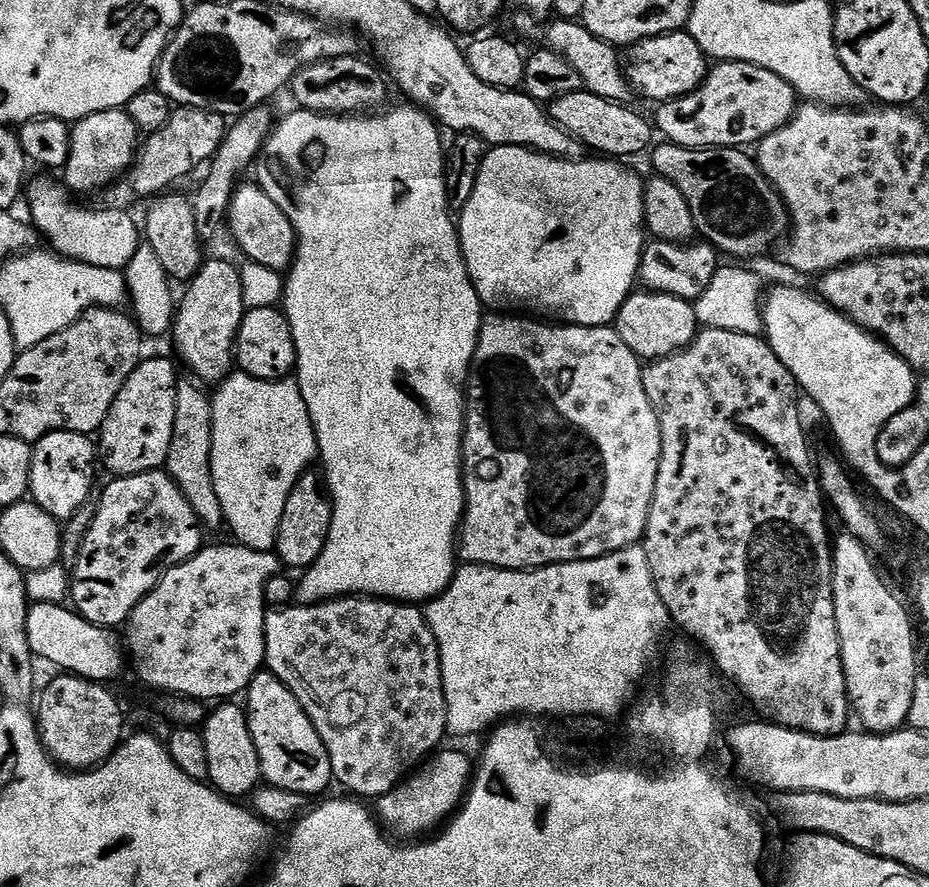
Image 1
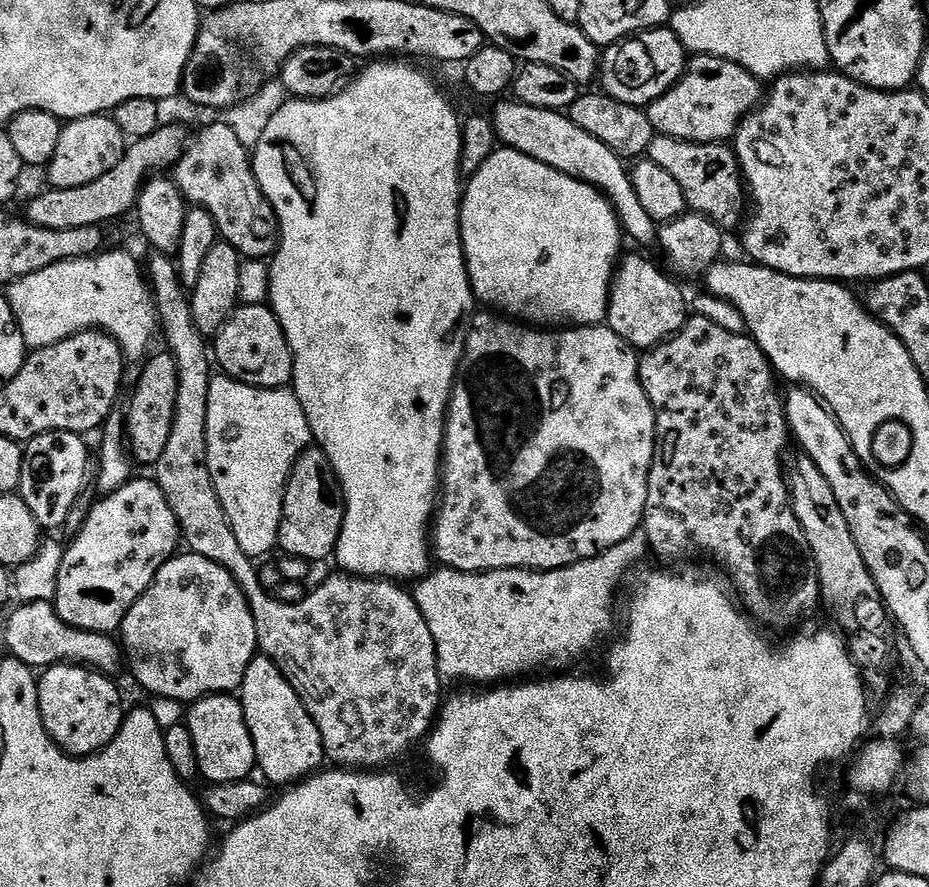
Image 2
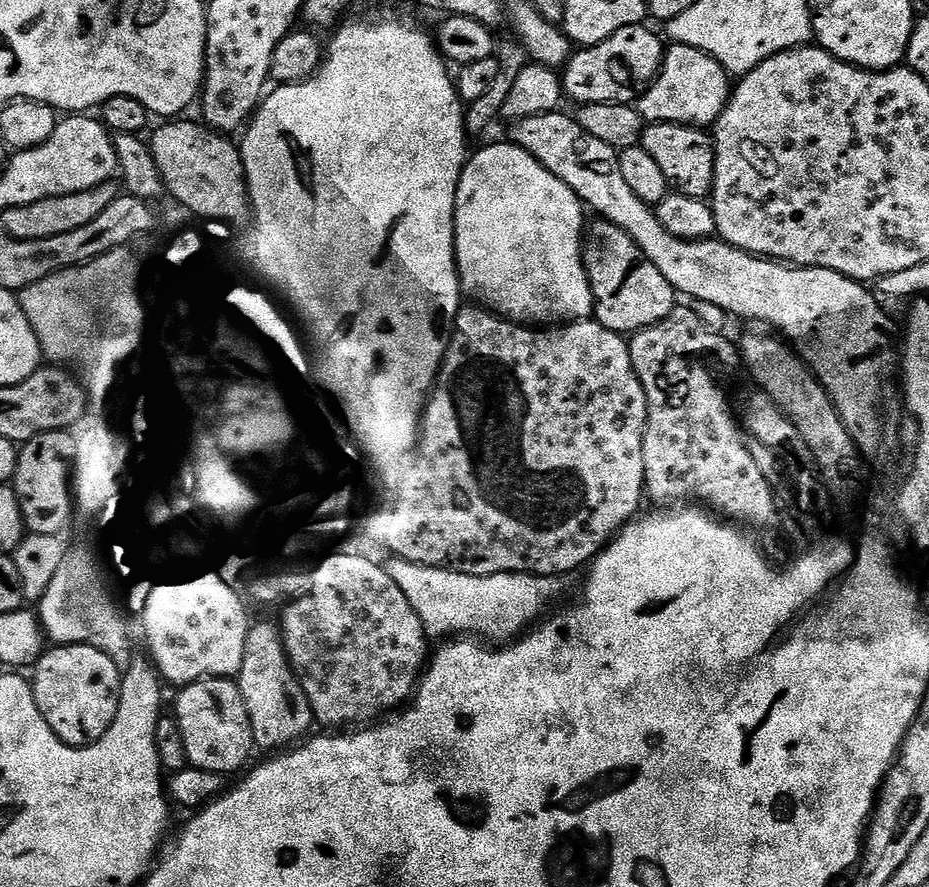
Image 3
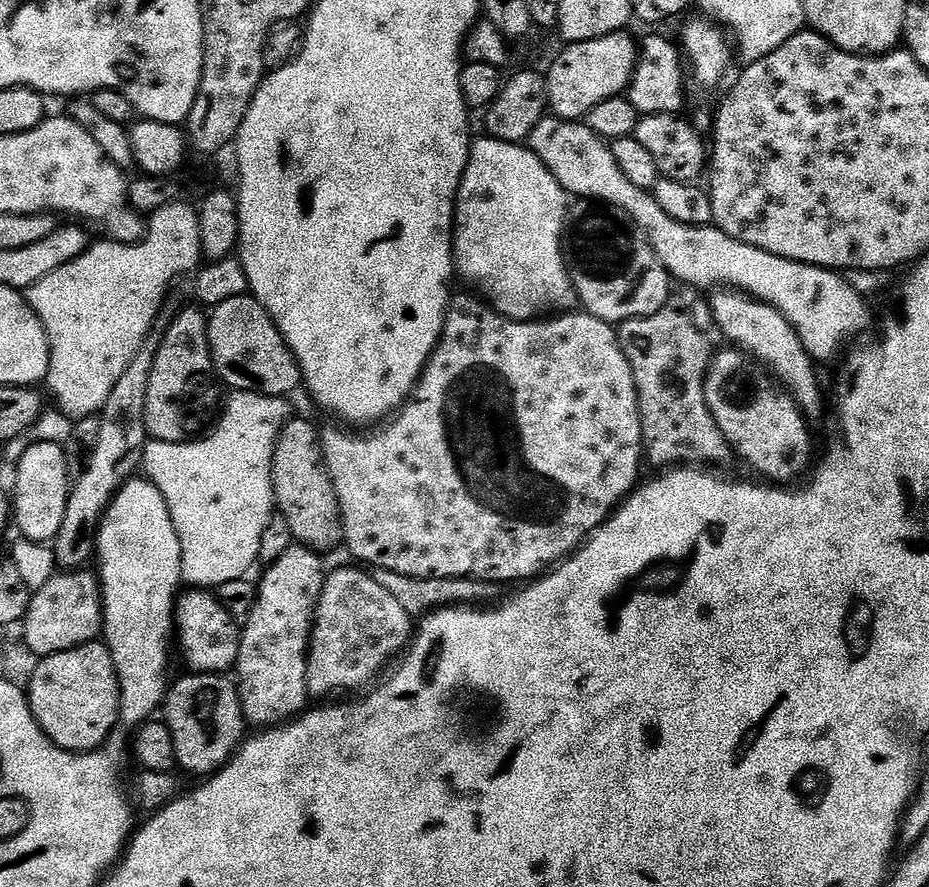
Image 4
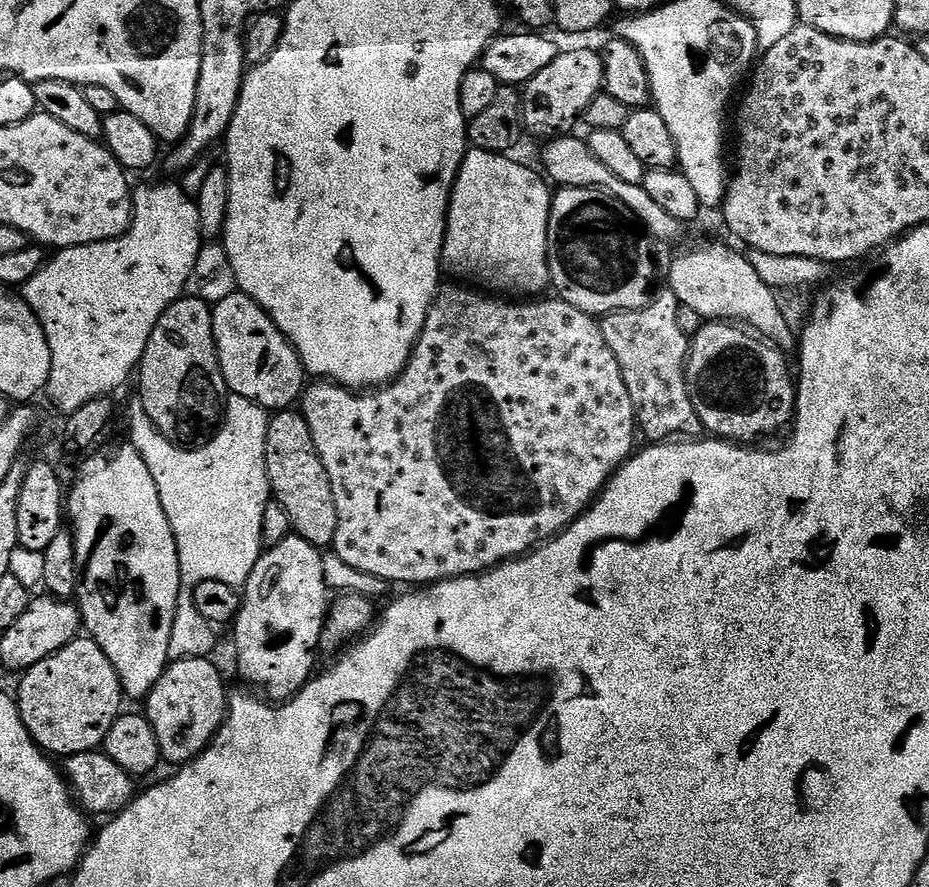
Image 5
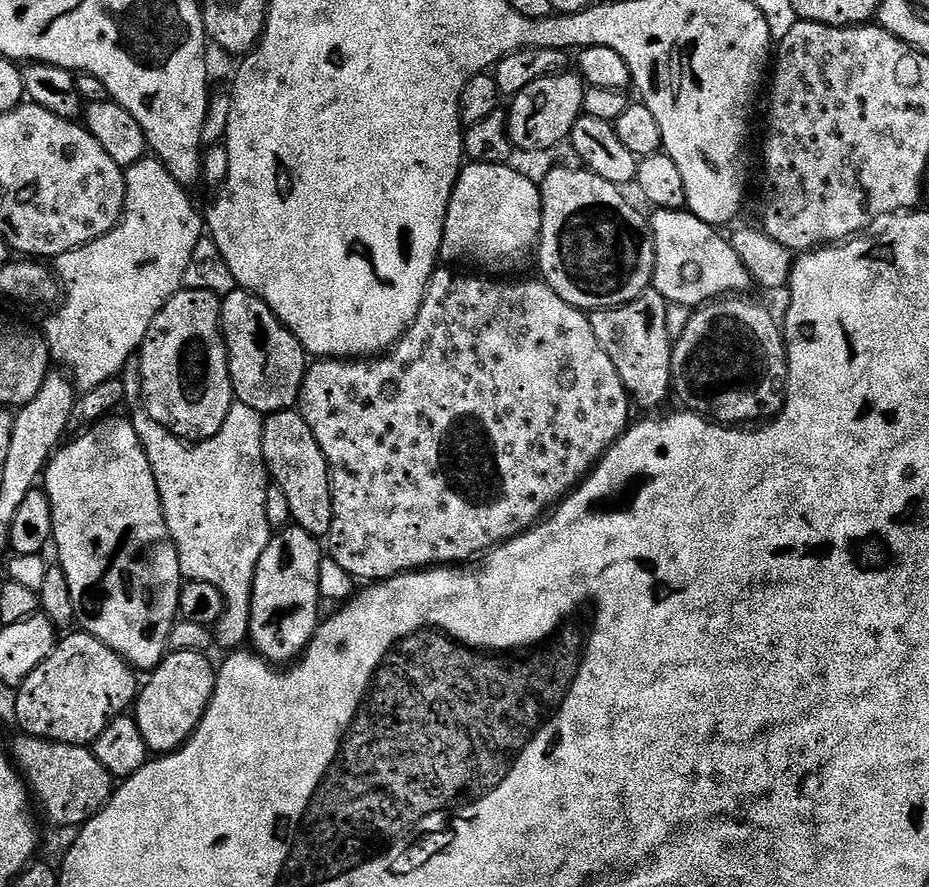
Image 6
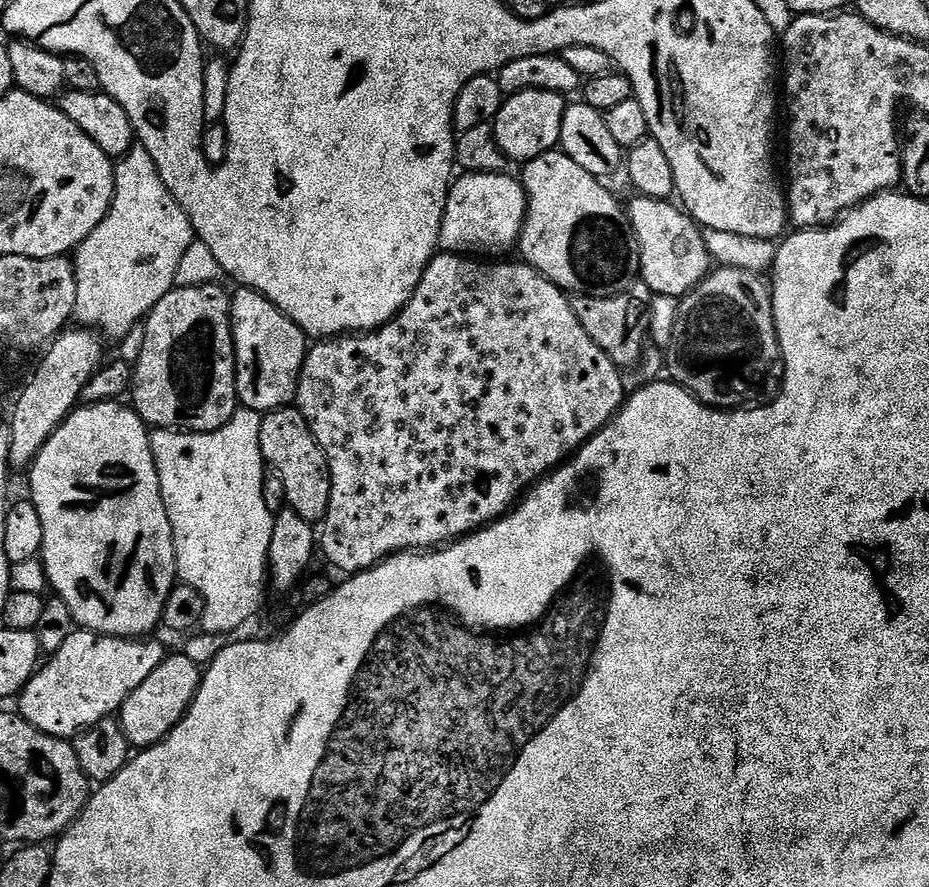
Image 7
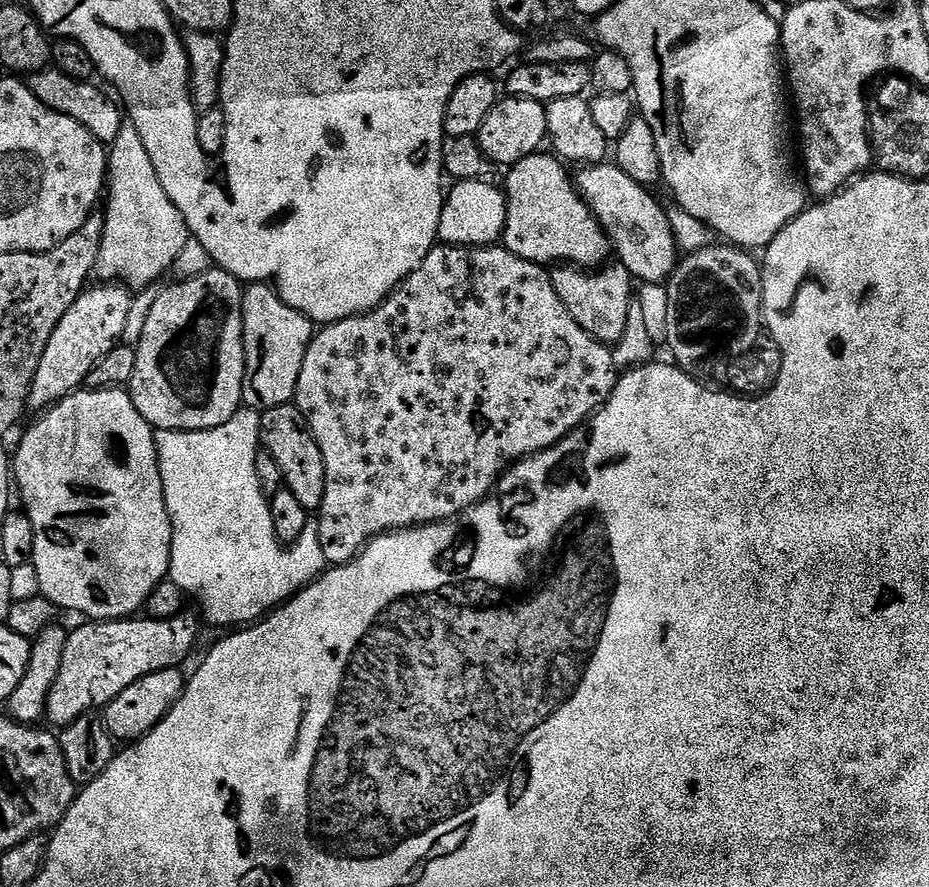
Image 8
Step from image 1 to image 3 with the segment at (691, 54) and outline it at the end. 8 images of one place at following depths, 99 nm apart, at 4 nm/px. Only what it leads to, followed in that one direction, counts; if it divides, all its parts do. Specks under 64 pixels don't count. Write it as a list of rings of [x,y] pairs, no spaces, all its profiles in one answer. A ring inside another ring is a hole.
[[[644,24],[626,26],[618,34],[610,34],[602,42],[589,48],[573,51],[562,69],[564,95],[577,105],[610,102],[632,104],[656,81],[664,61],[666,44],[659,40]]]

